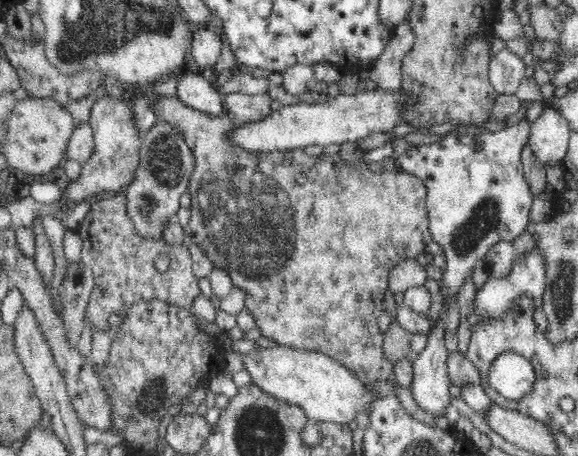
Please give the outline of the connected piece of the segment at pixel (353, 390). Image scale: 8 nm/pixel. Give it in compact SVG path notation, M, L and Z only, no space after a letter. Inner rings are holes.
M279 345L246 355L245 367L253 375L255 385L278 400L302 408L309 422L341 424L347 427L357 420L358 414L368 415L369 402L373 399L370 388L343 365L334 361L332 356Z

